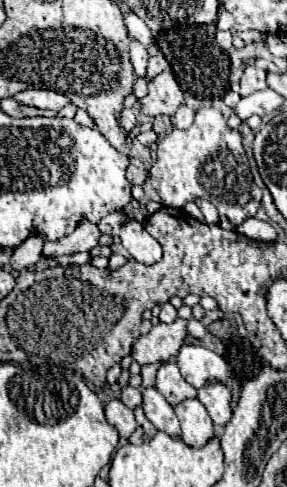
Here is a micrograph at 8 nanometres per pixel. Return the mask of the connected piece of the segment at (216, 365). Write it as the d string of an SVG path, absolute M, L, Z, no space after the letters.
M183 345L177 355L177 365L187 383L201 389L209 383L227 383L229 365L215 351L203 345Z

